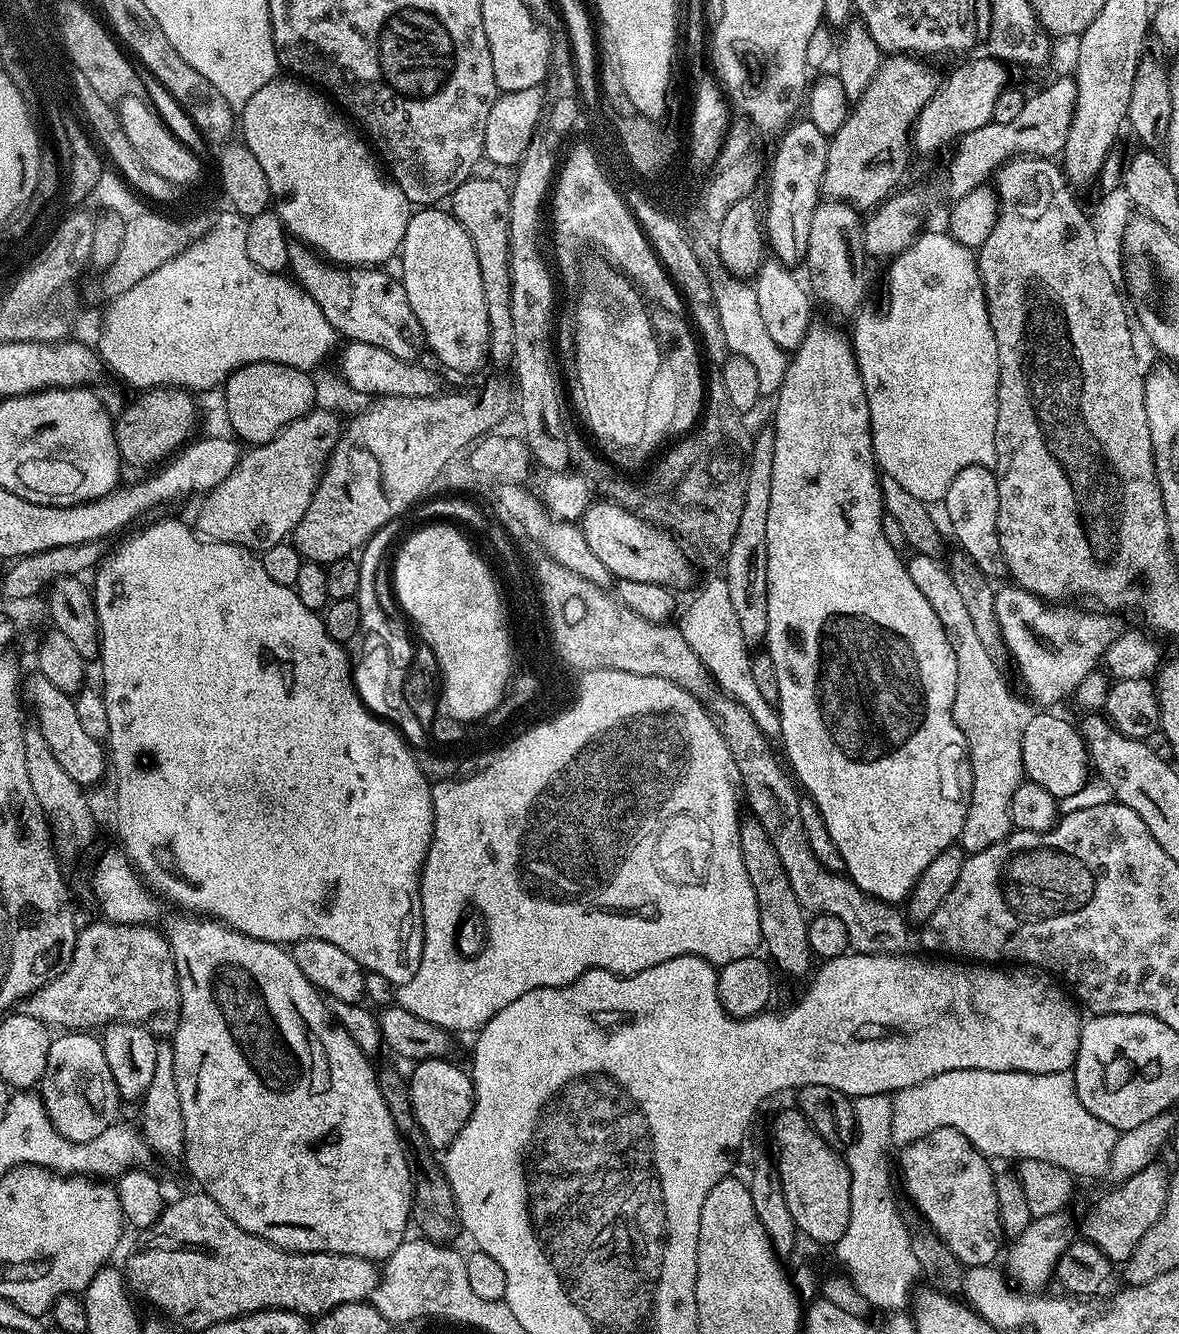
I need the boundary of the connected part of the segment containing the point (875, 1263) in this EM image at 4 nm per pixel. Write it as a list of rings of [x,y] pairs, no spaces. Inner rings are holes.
[[[870,1094],[857,1096],[852,1100],[856,1119],[856,1137],[847,1145],[843,1153],[844,1162],[850,1174],[850,1223],[846,1225],[846,1234],[834,1245],[834,1252],[844,1262],[846,1274],[852,1285],[866,1298],[873,1309],[881,1308],[884,1314],[900,1314],[909,1307],[910,1297],[917,1287],[916,1280],[921,1279],[918,1257],[914,1255],[912,1245],[914,1236],[904,1225],[900,1217],[900,1208],[896,1205],[896,1196],[892,1193],[892,1176],[887,1172],[888,1152],[892,1144],[892,1096],[888,1094]]]

